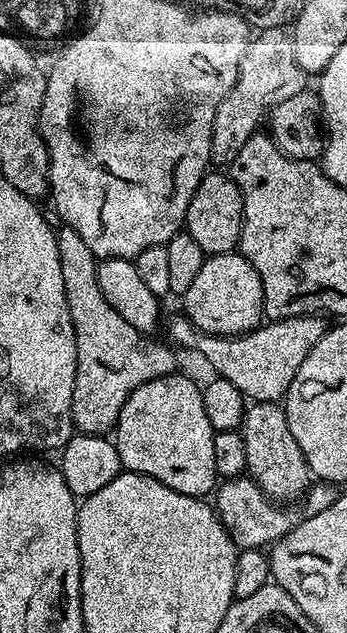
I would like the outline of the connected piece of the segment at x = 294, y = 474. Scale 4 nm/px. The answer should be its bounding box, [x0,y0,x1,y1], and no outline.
[240,402,312,504]

